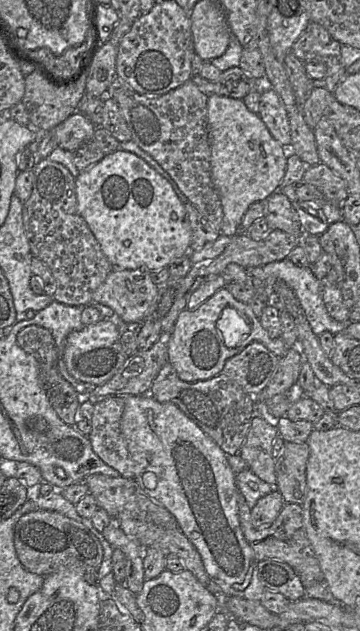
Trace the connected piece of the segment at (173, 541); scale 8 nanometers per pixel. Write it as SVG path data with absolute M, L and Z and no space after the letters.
M122 519L118 522L112 520L102 531L102 535L113 548L119 548L124 553L126 557L126 578L123 585L135 595L140 592L145 580L143 558L144 550L148 547L158 548L165 554L175 554L182 562L184 569L190 571L203 586L206 587L212 581L204 568L199 552L179 528L166 529L141 520Z

